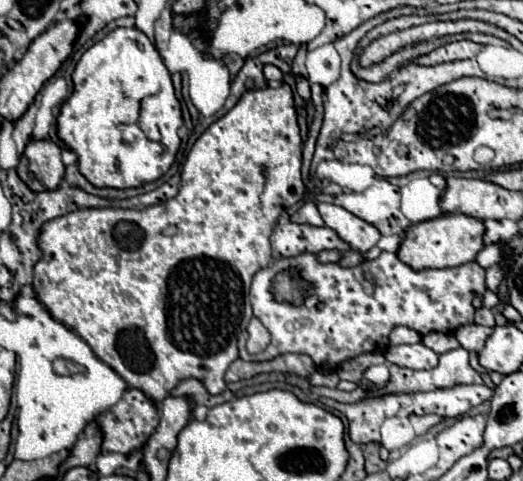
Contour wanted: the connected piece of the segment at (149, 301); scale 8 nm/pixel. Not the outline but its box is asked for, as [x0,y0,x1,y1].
[34,84,304,402]

